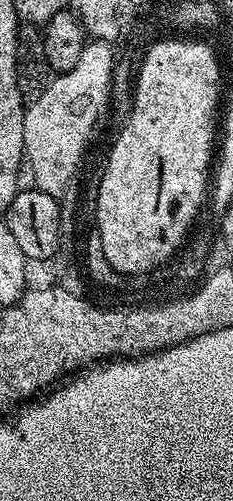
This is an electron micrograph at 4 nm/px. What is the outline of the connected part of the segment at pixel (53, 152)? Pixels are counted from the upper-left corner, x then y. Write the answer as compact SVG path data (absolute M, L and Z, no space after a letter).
M92 46L78 56L78 64L65 74L56 74L47 83L38 100L27 103L24 111L24 162L32 173L31 185L35 189L51 194L64 186L65 179L72 174L72 167L80 156L97 111L104 105L105 90L108 90L108 71L111 54L107 47Z

